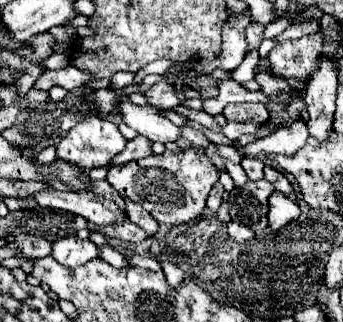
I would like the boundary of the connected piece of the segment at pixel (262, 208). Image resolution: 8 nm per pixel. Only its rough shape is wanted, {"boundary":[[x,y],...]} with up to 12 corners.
{"boundary":[[268,180],[228,196],[230,216],[254,232],[268,226]]}

